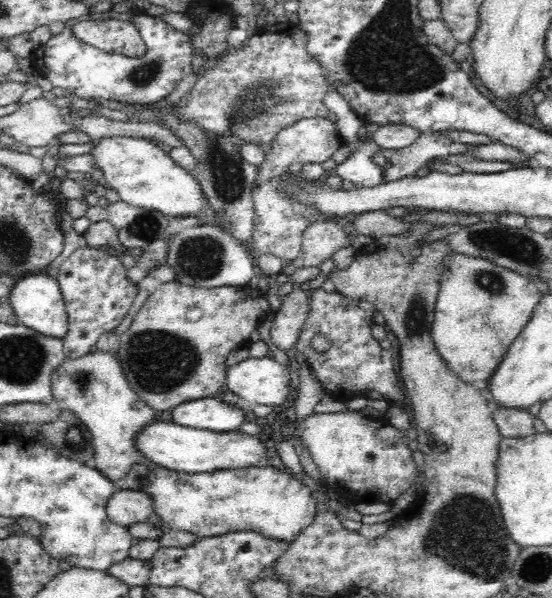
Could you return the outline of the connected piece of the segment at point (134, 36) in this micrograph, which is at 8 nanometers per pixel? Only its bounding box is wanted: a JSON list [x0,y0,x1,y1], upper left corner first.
[73,19,146,57]

